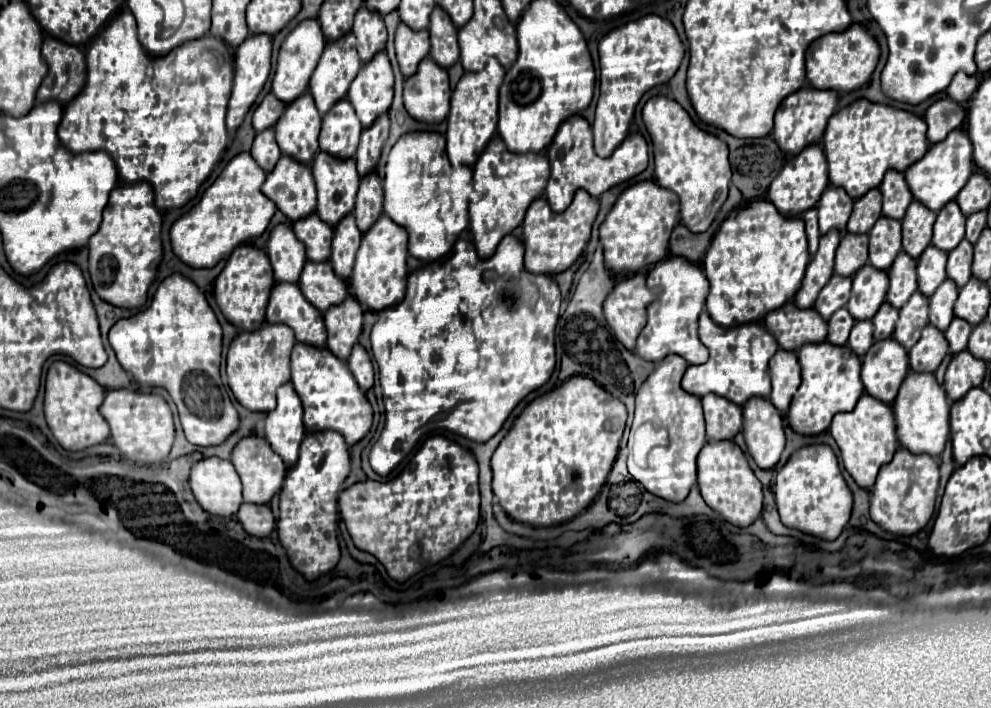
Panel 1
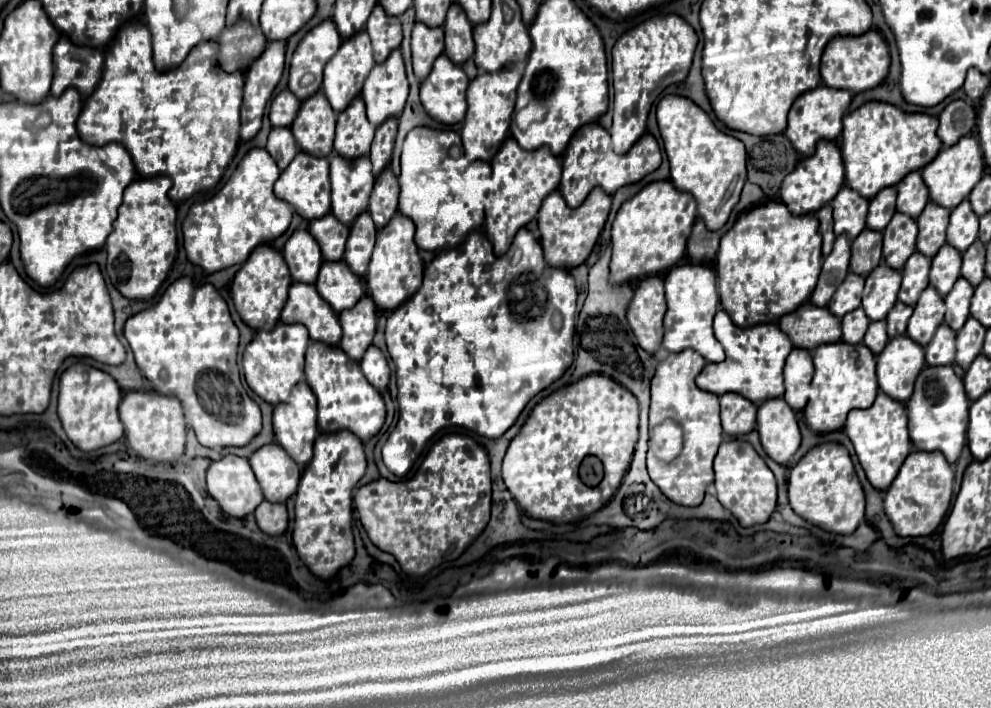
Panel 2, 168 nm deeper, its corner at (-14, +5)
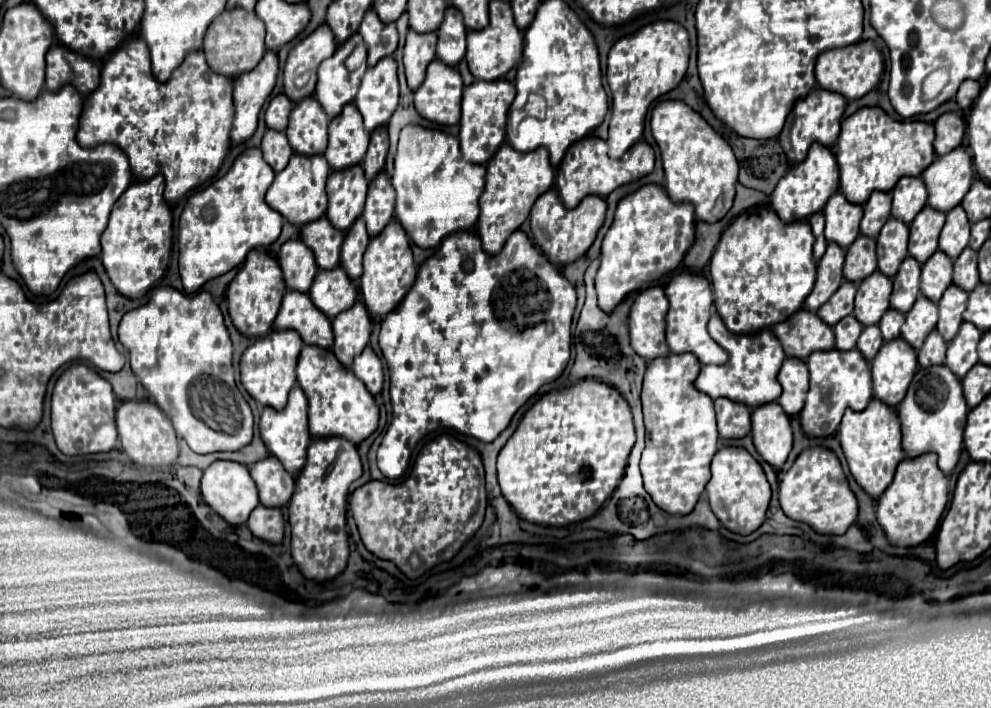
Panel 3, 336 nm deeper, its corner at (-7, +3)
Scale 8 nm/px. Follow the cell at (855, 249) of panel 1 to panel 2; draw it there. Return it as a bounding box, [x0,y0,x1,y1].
[850,229,882,277]

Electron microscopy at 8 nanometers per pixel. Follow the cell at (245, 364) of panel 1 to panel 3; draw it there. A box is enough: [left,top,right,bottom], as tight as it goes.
[239,329,303,411]

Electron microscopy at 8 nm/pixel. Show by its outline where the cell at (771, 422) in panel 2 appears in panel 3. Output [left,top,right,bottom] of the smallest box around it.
[751,403,793,469]

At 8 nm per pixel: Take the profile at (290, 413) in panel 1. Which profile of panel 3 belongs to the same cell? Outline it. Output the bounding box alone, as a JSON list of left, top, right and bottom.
[259,385,311,475]

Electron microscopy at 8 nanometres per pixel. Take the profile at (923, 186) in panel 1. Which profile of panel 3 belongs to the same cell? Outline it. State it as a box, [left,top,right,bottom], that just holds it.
[921,147,975,213]

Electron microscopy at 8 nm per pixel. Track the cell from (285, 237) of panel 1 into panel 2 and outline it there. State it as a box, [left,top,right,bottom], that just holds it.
[284,229,322,283]

